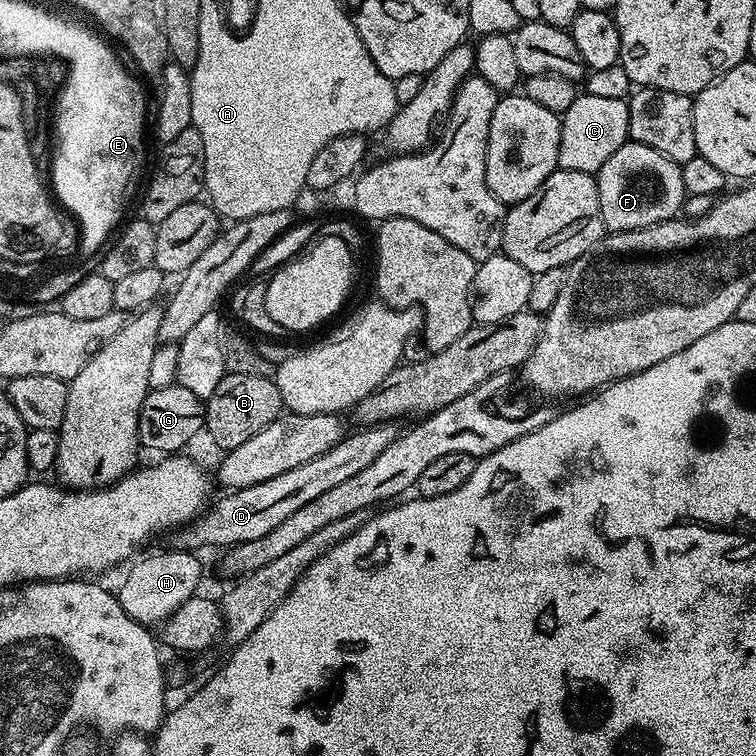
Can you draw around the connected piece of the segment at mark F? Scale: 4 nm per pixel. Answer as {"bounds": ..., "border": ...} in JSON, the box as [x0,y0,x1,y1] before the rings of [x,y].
{"bounds":[595,142,686,233],"border":[[[625,142],[601,164],[595,177],[600,217],[609,233],[649,228],[673,219],[683,209],[686,193],[680,165],[658,150],[650,150],[650,146]]]}

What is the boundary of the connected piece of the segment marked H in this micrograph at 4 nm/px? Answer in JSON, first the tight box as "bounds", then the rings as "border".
{"bounds":[118,547,204,625],"border":[[[169,547],[167,551],[152,552],[144,557],[141,555],[131,565],[133,568],[125,574],[124,581],[121,582],[120,588],[118,587],[118,599],[122,610],[126,610],[126,614],[130,614],[130,618],[139,624],[159,625],[166,618],[170,618],[170,614],[174,614],[174,610],[178,610],[182,602],[201,591],[200,579],[204,576],[204,568],[196,557],[199,555],[187,548]]]}

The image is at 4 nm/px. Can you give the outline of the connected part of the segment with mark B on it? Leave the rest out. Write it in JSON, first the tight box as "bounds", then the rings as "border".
{"bounds":[204,372,284,450],"border":[[[229,372],[218,382],[218,390],[210,394],[204,409],[206,436],[209,436],[220,450],[242,446],[249,438],[254,438],[258,430],[266,430],[282,414],[284,399],[272,376],[254,374],[234,374]]]}

